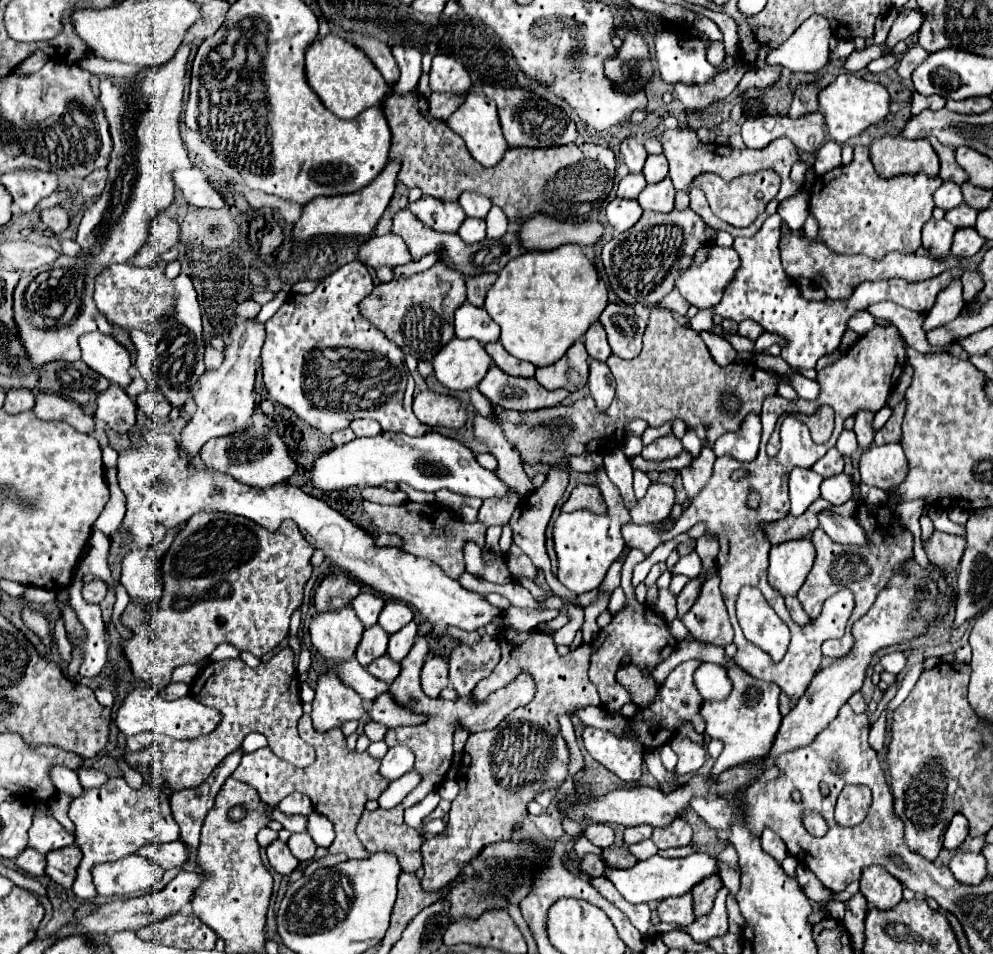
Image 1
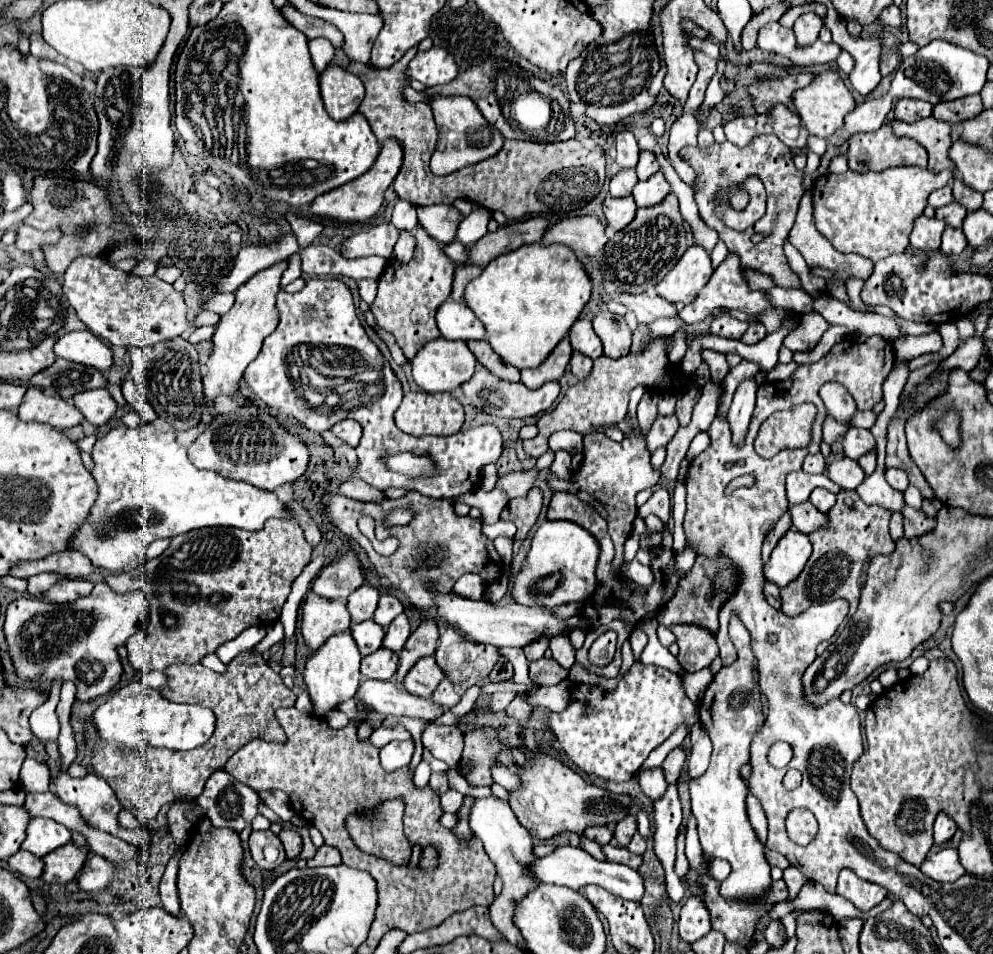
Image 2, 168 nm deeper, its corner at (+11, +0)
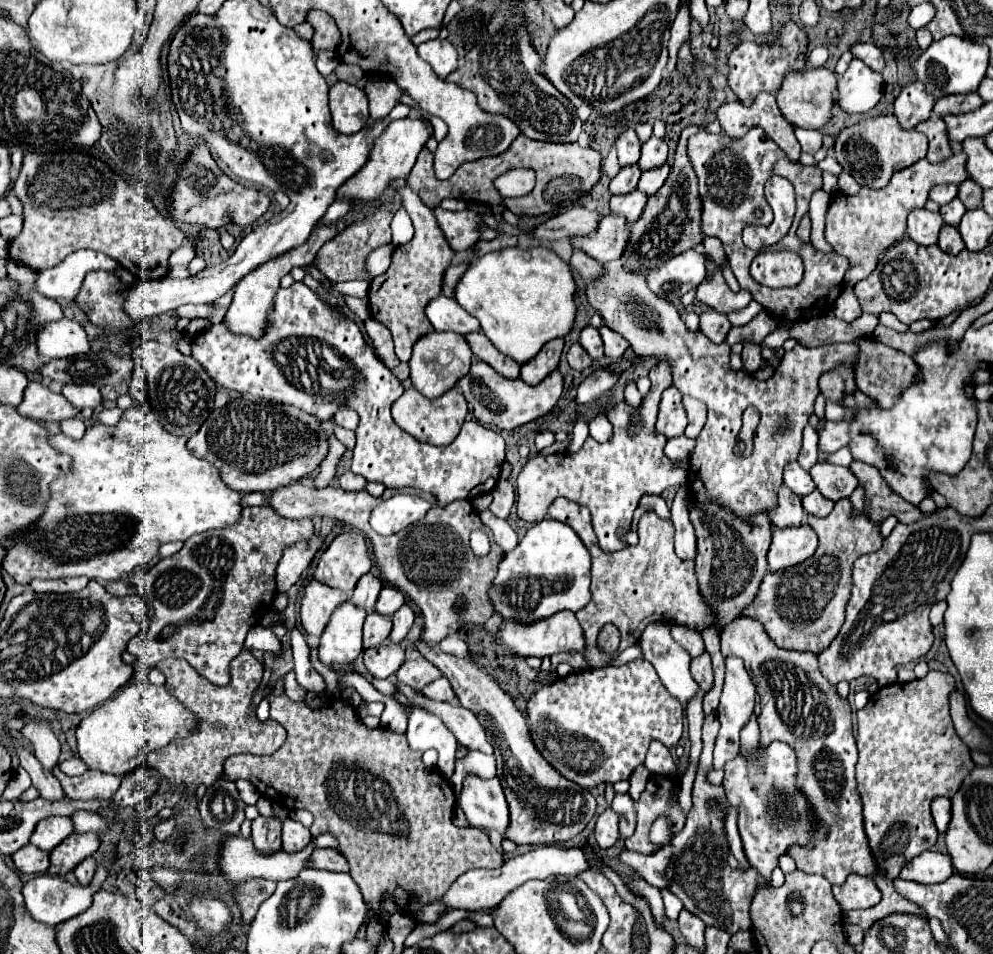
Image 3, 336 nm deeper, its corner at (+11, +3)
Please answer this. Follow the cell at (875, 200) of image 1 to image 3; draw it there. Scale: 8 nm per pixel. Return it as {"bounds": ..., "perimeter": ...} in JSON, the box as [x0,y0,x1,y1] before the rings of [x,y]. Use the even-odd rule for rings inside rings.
{"bounds":[825,151,969,287],"perimeter":[[[957,151],[953,157],[933,165],[927,159],[921,159],[897,173],[893,173],[891,181],[883,189],[861,187],[857,195],[835,193],[827,207],[827,225],[825,239],[833,245],[835,253],[849,257],[849,273],[845,273],[845,285],[853,287],[857,281],[865,279],[879,263],[879,257],[897,241],[901,241],[907,233],[907,215],[913,209],[925,207],[927,195],[931,187],[939,183],[963,183],[969,173],[965,169],[965,153]]]}

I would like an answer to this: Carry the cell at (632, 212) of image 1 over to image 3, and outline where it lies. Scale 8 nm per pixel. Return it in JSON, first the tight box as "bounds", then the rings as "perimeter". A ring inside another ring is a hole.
{"bounds":[609,191,647,221],"perimeter":[[[633,191],[627,195],[619,195],[619,197],[613,195],[609,201],[609,207],[613,215],[623,215],[627,217],[627,221],[635,221],[639,219],[645,203],[647,203],[647,195],[641,191]]]}

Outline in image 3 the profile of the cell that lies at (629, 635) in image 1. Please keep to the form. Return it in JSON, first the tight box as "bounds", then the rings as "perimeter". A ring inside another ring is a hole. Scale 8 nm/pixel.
{"bounds":[671,625,705,657],"perimeter":[[[673,625],[671,627],[671,633],[673,633],[673,639],[691,655],[691,657],[697,657],[705,651],[705,645],[703,645],[703,639],[699,633],[695,633],[693,629],[683,629],[683,627],[677,627]]]}

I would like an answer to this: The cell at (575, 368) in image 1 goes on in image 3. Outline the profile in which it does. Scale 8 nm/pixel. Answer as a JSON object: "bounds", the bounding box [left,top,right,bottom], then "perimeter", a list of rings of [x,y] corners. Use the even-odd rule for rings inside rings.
{"bounds":[521,339,565,385],"perimeter":[[[553,339],[545,343],[543,349],[537,353],[537,357],[521,365],[521,379],[527,385],[539,385],[549,373],[553,373],[553,369],[557,369],[563,353],[563,345],[565,345],[563,339]]]}

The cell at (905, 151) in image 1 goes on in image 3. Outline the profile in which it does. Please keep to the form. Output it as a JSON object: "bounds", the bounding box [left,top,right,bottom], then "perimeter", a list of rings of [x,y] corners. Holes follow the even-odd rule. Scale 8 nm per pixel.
{"bounds":[835,115,925,189],"perimeter":[[[879,115],[867,121],[859,121],[857,125],[843,129],[835,141],[835,157],[843,165],[843,169],[851,173],[859,185],[867,185],[873,189],[885,187],[895,171],[917,163],[925,155],[925,135],[915,129],[901,129],[895,115]]]}

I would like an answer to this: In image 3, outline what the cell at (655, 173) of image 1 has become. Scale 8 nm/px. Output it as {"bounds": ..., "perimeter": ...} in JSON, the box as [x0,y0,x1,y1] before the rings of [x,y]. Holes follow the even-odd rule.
{"bounds":[639,137,667,171],"perimeter":[[[651,137],[647,143],[641,147],[641,159],[639,159],[639,169],[649,171],[655,167],[661,167],[667,161],[667,143],[659,137]]]}

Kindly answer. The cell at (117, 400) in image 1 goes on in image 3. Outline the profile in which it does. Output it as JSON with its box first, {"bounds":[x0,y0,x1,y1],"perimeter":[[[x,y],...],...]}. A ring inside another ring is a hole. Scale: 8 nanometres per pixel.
{"bounds":[61,385,103,409],"perimeter":[[[65,385],[61,393],[77,409],[85,409],[85,407],[95,409],[103,403],[103,395],[97,385]]]}

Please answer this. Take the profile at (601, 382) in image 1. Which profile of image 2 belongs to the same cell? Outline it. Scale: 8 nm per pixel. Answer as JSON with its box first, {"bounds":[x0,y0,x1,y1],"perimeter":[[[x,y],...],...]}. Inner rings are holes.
{"bounds":[569,352,593,380],"perimeter":[[[573,352],[573,356],[571,356],[571,362],[569,362],[569,368],[571,368],[571,372],[581,380],[581,378],[585,378],[585,376],[589,376],[589,372],[591,372],[591,366],[593,366],[593,360],[589,358],[589,356],[585,356],[585,354],[581,354],[581,352]]]}

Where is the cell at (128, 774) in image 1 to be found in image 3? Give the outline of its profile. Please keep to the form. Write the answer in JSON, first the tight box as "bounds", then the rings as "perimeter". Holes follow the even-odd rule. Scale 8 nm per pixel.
{"bounds":[23,865,109,927],"perimeter":[[[105,865],[97,867],[94,878],[87,887],[75,887],[71,883],[67,883],[65,879],[61,877],[51,877],[51,875],[39,875],[39,877],[33,877],[31,881],[25,883],[23,887],[23,897],[25,897],[25,905],[31,913],[31,917],[35,921],[41,921],[41,923],[47,923],[51,927],[55,927],[57,923],[61,921],[67,921],[69,917],[75,917],[77,913],[83,913],[89,905],[91,905],[91,895],[100,889],[103,881],[107,878],[109,869]]]}

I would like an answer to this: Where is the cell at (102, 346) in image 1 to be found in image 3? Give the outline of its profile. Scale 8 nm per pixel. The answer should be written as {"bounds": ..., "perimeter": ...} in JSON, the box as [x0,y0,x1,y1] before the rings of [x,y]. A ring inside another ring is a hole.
{"bounds":[37,319,91,361],"perimeter":[[[61,319],[55,323],[47,323],[39,331],[37,349],[43,361],[51,361],[61,357],[85,355],[91,351],[91,343],[85,329],[77,321]]]}

